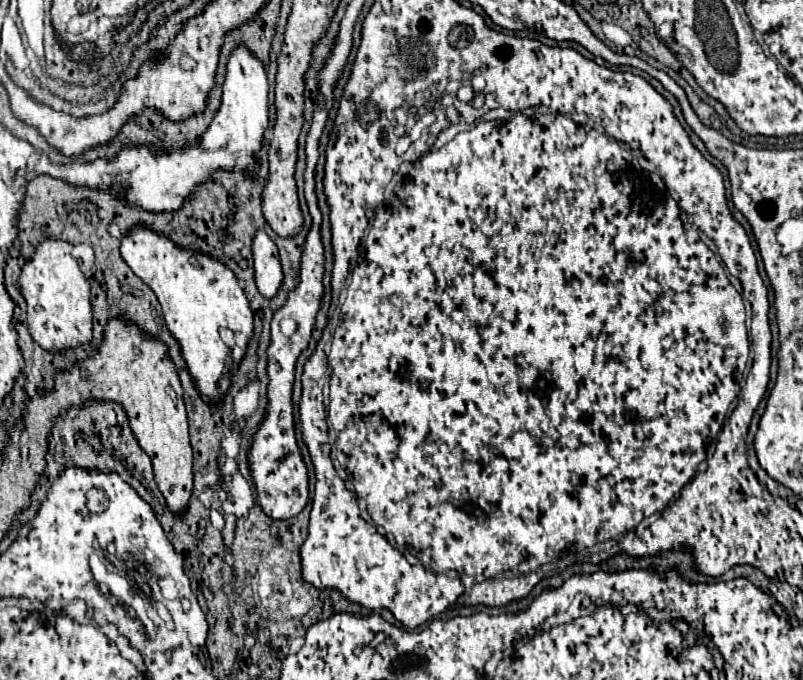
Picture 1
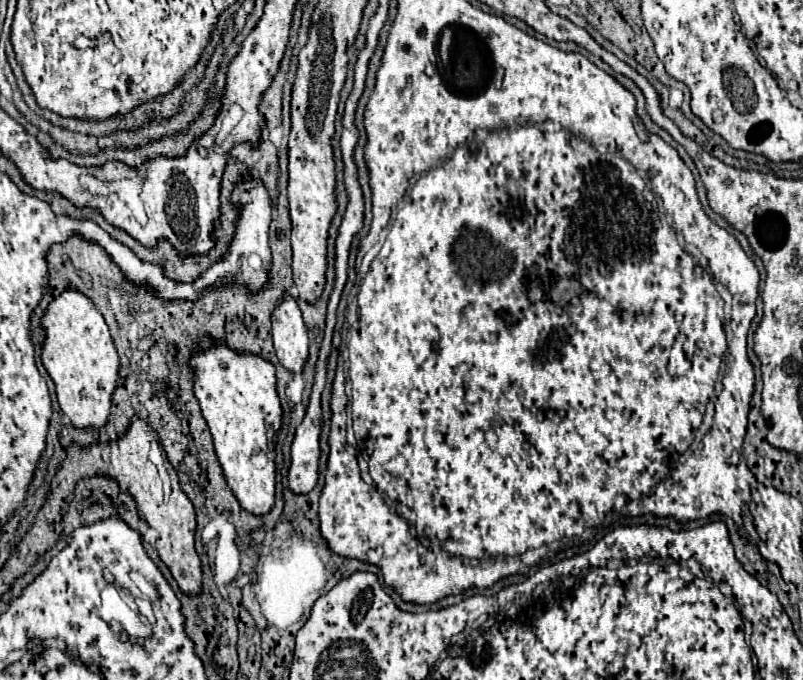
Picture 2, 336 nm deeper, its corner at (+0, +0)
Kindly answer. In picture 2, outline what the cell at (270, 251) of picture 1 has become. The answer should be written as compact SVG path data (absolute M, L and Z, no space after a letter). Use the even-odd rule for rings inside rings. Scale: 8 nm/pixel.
M288 290L286 298L282 298L282 302L274 308L272 334L280 362L290 372L302 372L304 360L308 358L308 328L296 300Z

